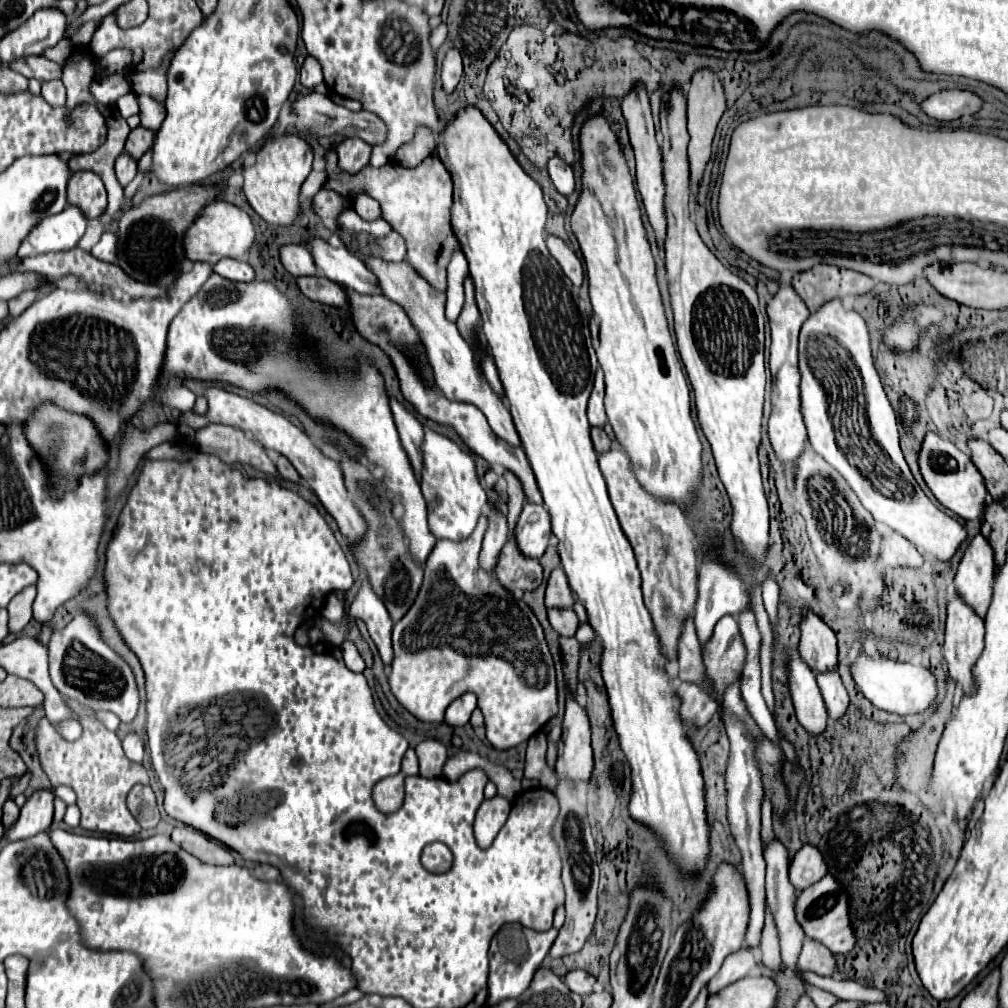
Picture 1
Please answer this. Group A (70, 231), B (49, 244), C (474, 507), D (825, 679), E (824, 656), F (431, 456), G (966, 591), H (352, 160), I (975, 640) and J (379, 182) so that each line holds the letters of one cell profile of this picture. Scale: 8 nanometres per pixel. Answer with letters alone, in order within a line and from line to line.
A B
C F
D
E
G
H
I
J

